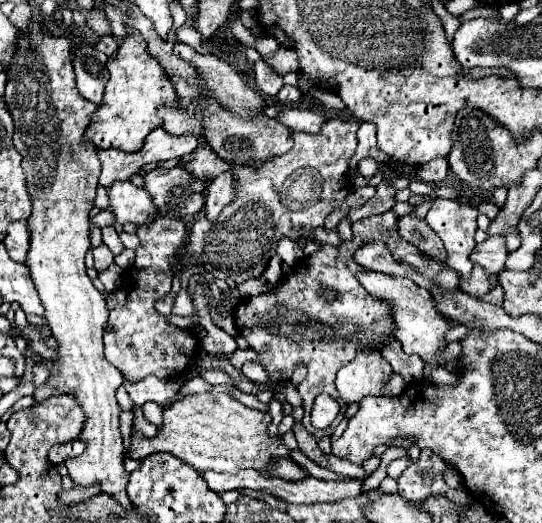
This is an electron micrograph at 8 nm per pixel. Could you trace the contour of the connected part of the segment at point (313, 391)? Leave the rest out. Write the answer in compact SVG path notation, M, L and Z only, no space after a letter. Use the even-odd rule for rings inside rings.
M385 212L385 214L375 214L363 220L357 220L353 224L353 240L333 248L333 246L321 246L315 254L303 258L291 272L289 276L283 278L281 288L261 294L261 296L251 296L243 298L235 312L233 320L239 330L239 334L249 342L249 348L257 350L261 354L261 364L269 372L273 380L277 376L291 376L293 366L303 362L307 364L307 378L301 382L297 390L301 400L303 400L303 424L305 428L317 438L327 438L333 434L337 424L345 418L345 400L339 400L337 388L335 388L335 374L341 366L345 366L359 348L371 348L379 350L381 344L385 344L385 336L391 336L391 318L389 318L389 306L385 302L375 300L365 292L365 288L355 280L357 270L361 266L353 260L353 252L365 242L365 240L383 240L393 256L397 260L403 260L411 266L415 266L419 272L423 272L427 278L431 278L435 284L455 290L459 286L459 272L449 268L447 264L437 264L437 260L425 260L425 256L417 256L405 240L401 240L401 234L397 232L397 214L395 212ZM323 288L333 288L337 302L327 302L321 296ZM317 394L329 394L335 398L341 406L341 412L333 420L333 424L325 430L317 430L311 426L311 404Z

